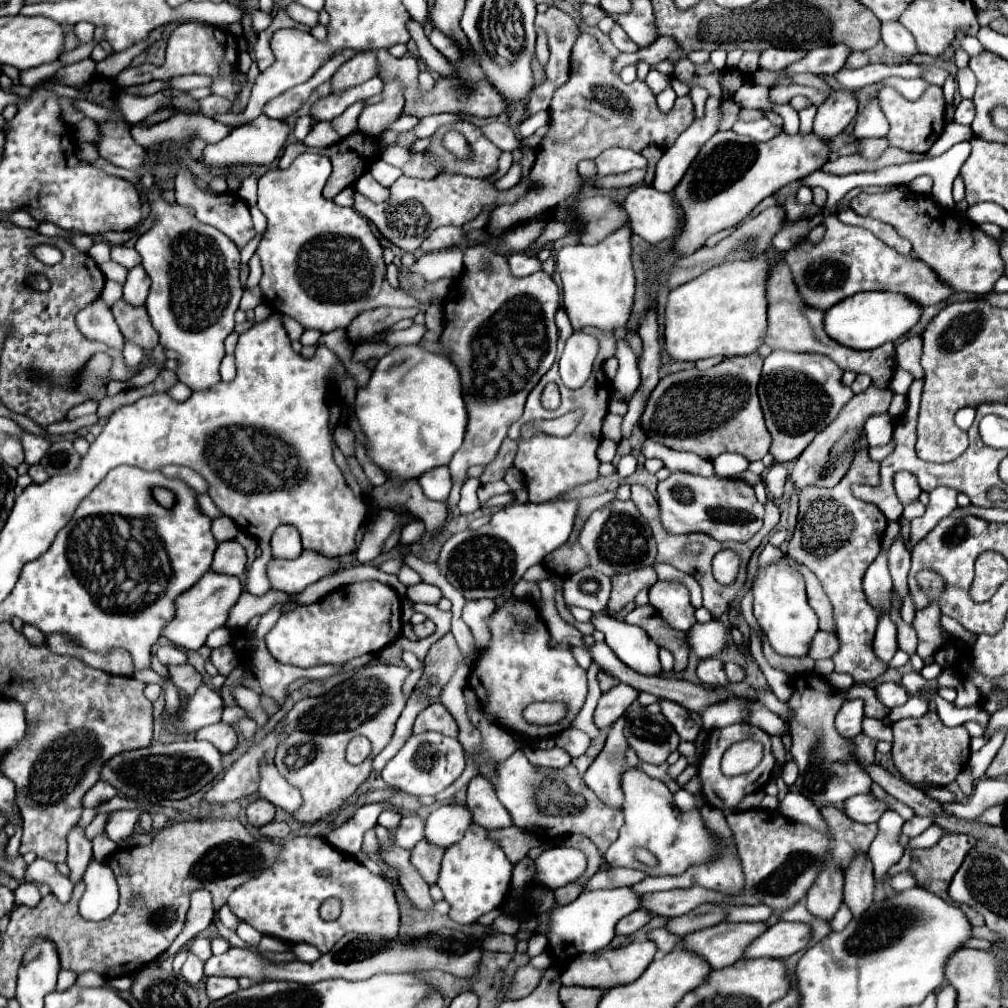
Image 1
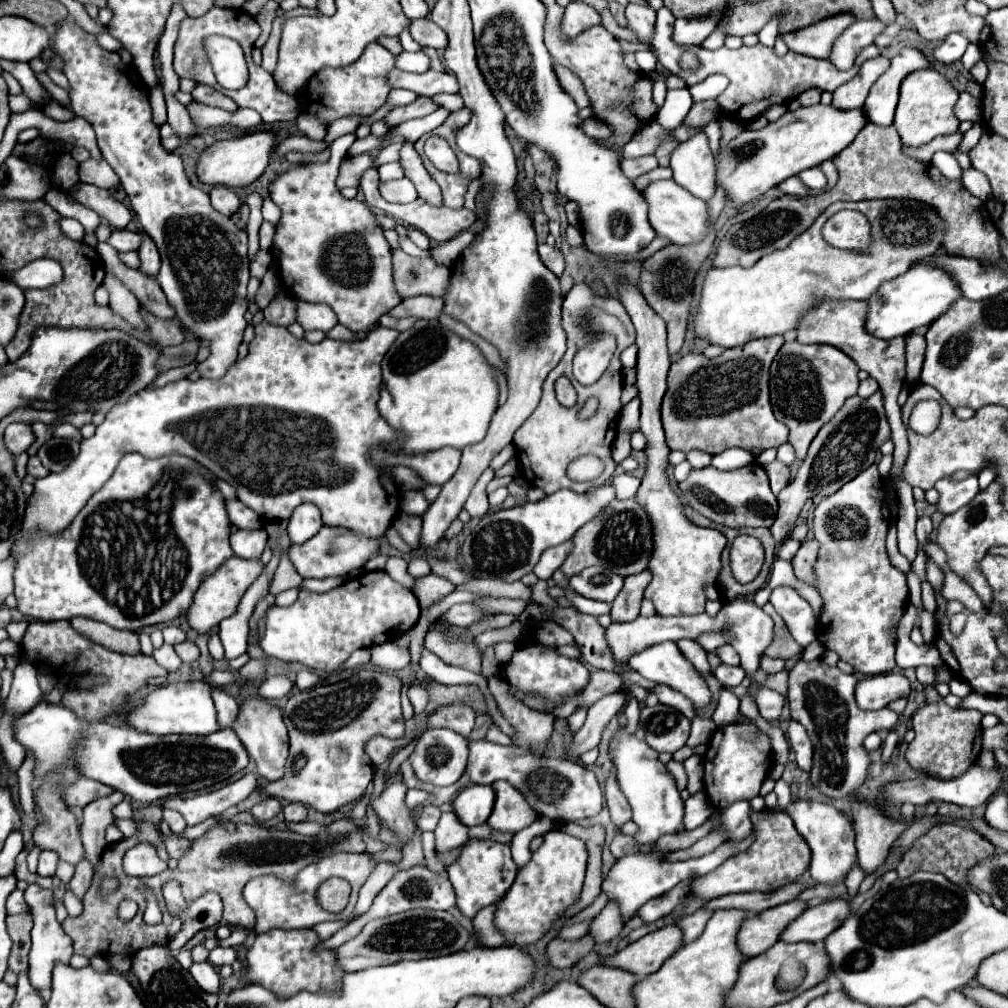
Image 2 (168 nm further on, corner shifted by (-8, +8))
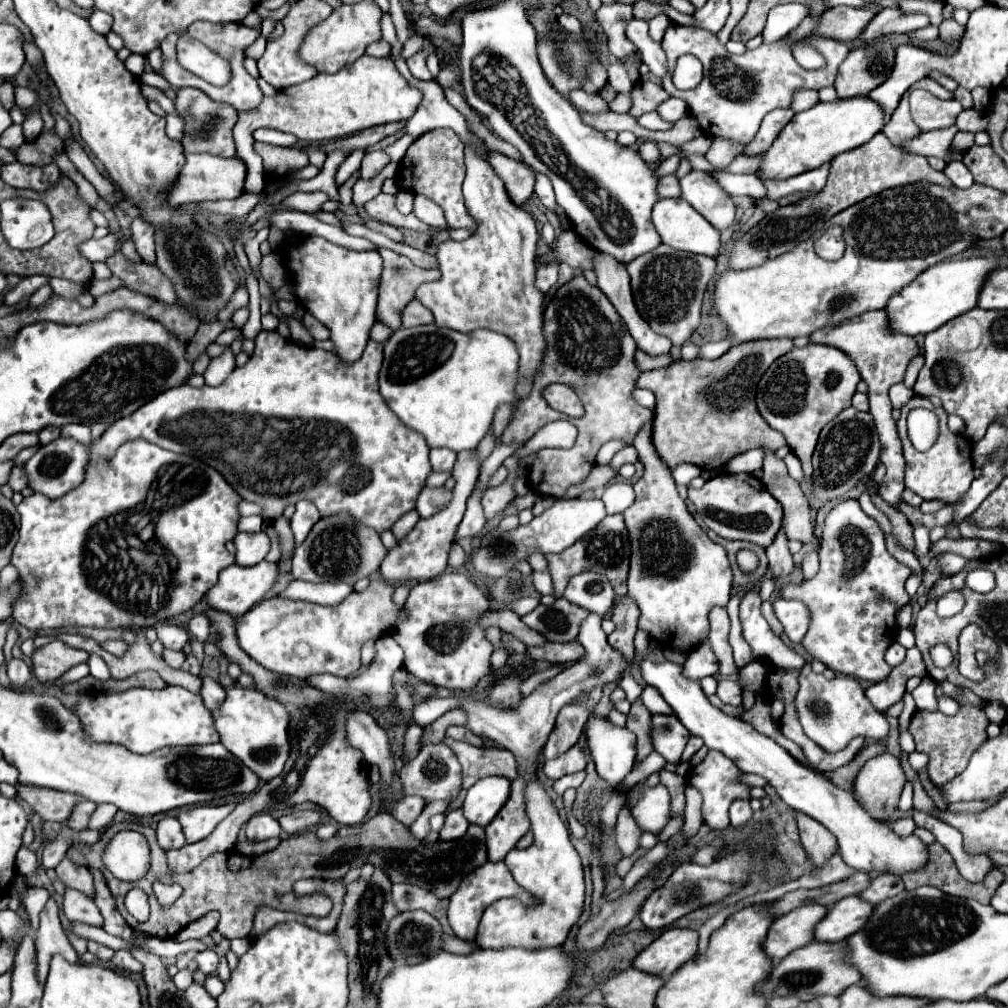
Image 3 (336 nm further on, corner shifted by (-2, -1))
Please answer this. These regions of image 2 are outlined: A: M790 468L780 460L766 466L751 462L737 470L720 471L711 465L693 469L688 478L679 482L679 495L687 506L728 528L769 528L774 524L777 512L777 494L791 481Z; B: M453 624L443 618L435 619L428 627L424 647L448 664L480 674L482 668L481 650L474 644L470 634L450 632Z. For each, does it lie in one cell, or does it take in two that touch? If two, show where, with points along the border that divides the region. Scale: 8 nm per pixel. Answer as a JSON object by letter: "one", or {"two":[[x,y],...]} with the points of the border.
{"A":{"two":[[764,467],[769,487],[776,495]]},"B":"one"}

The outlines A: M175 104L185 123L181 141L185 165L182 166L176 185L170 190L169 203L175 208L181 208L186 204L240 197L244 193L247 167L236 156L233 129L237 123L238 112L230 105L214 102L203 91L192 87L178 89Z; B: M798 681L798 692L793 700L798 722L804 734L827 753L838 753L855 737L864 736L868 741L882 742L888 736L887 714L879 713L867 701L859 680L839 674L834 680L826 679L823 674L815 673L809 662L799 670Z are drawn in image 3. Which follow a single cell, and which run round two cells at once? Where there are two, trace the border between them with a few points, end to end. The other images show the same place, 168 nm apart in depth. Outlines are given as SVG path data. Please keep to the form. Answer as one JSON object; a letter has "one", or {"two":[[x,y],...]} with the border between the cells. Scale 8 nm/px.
{"A":{"two":[[185,154],[206,152],[221,156],[235,156]]},"B":"one"}

